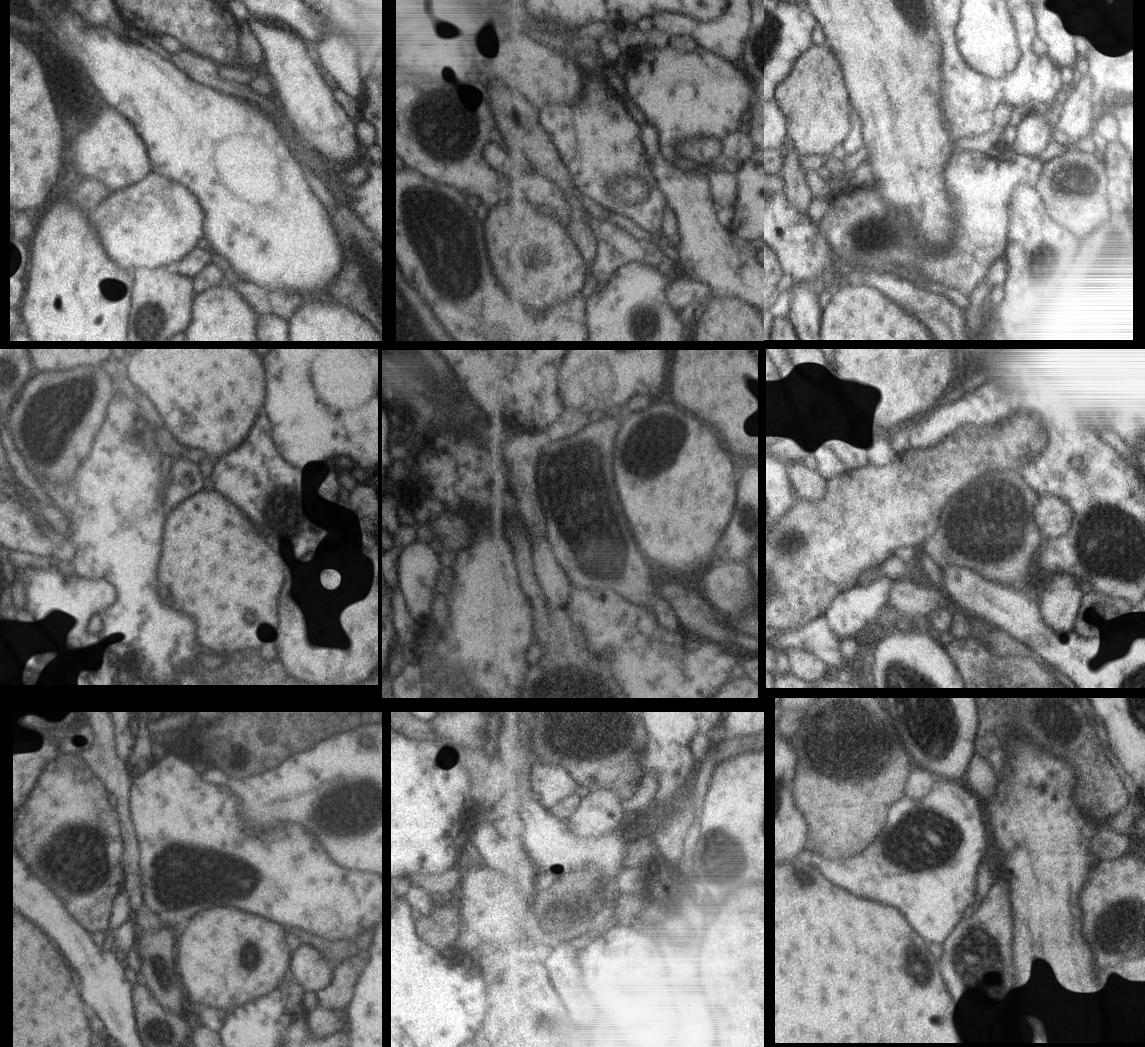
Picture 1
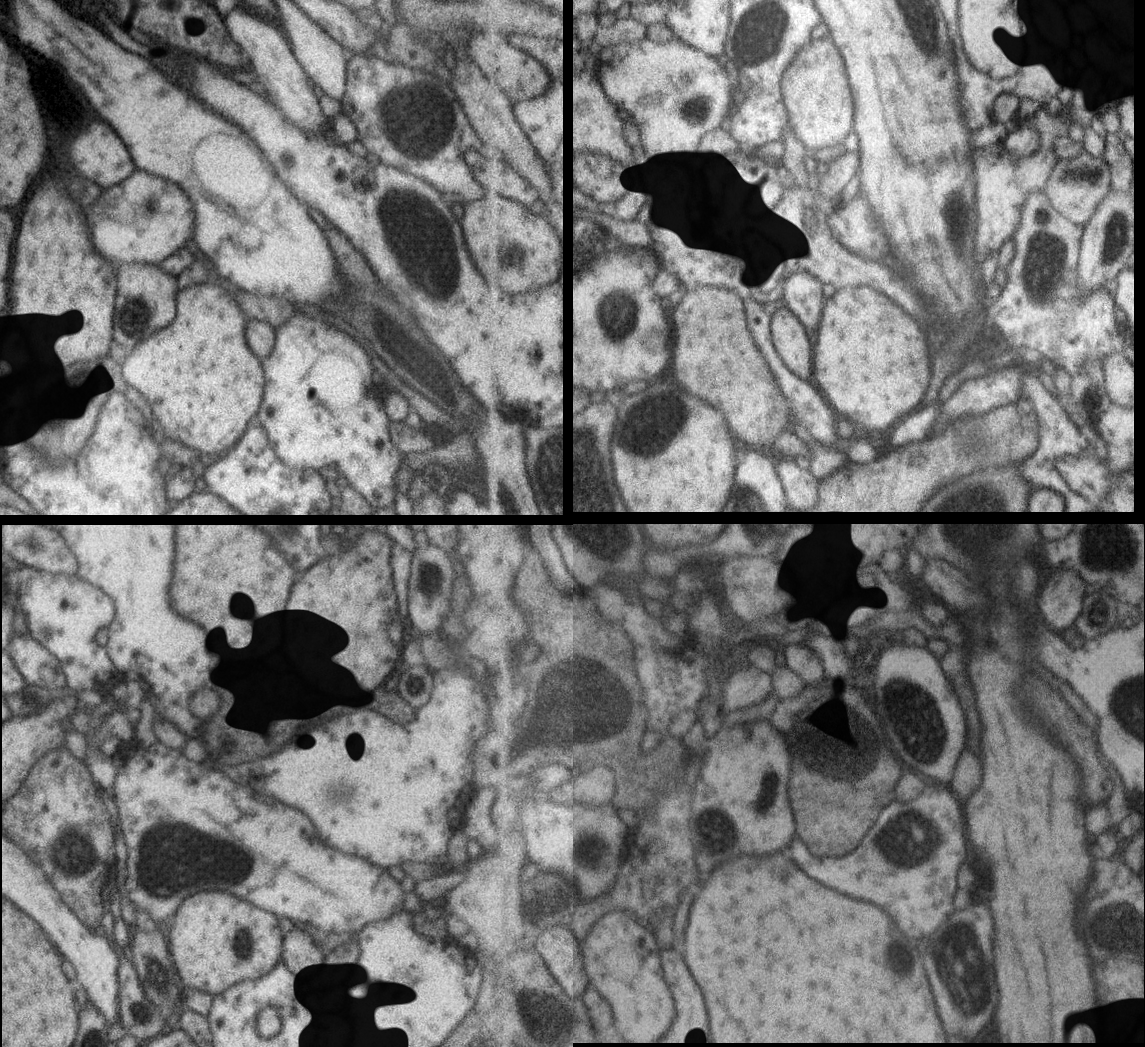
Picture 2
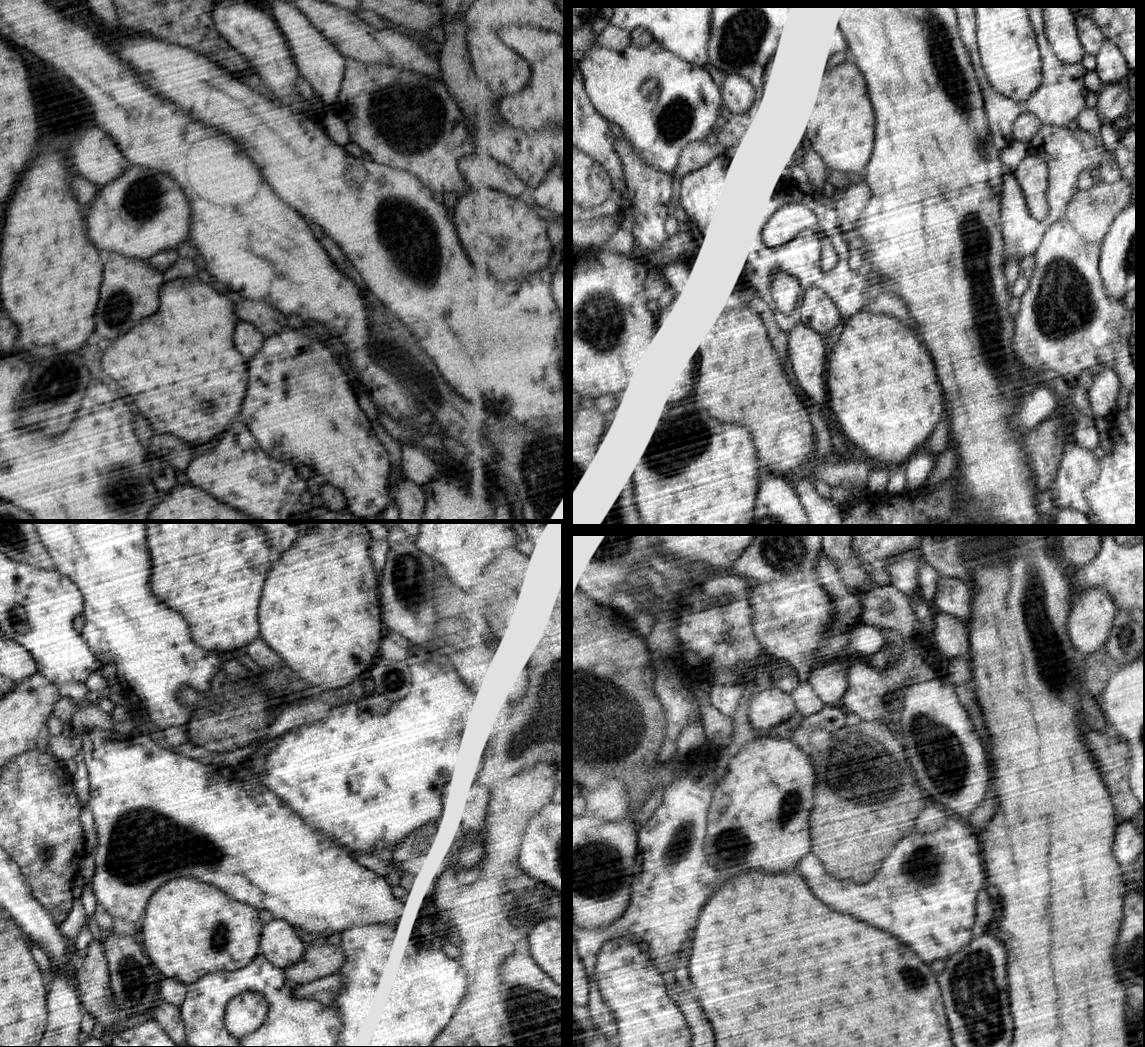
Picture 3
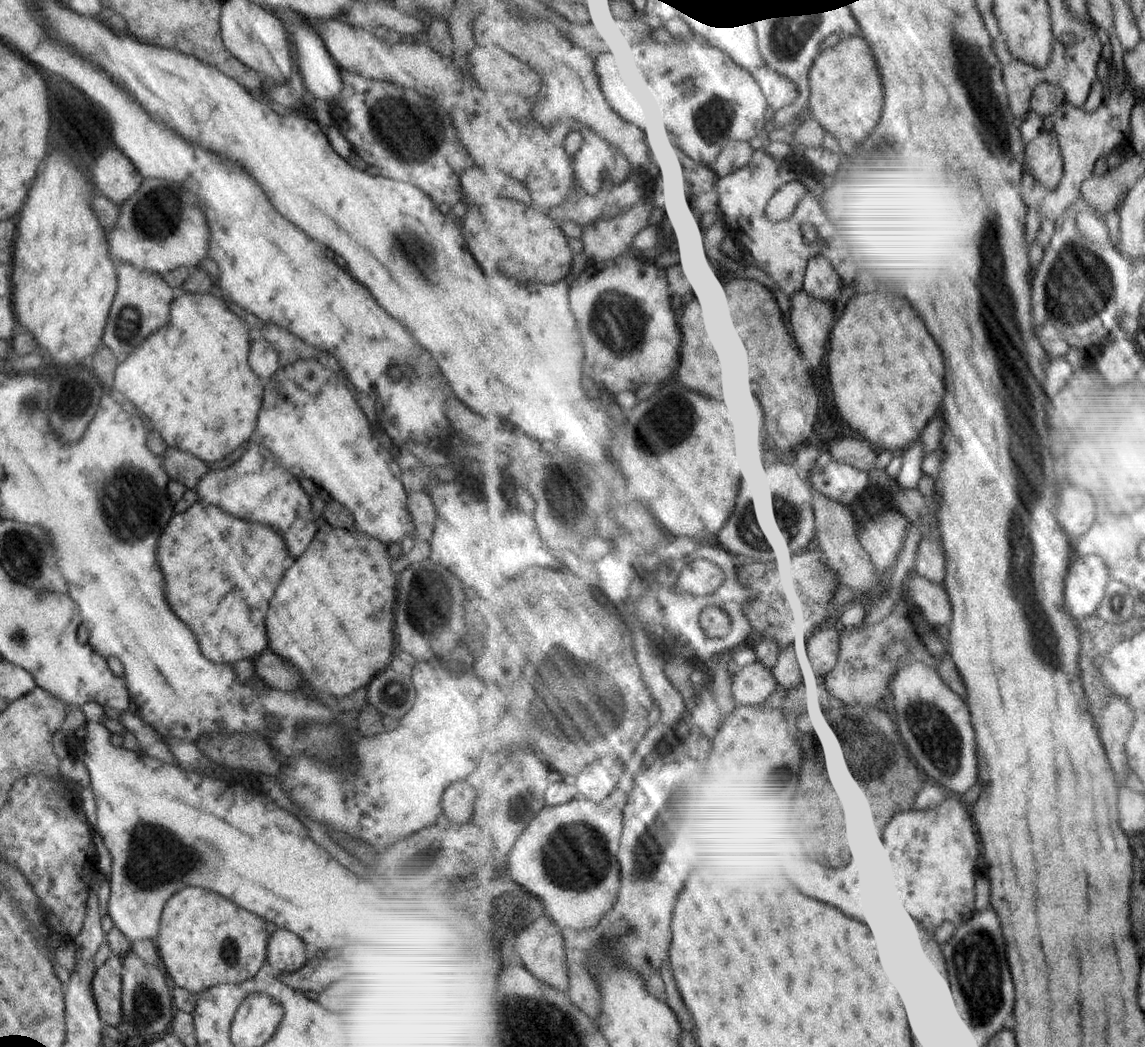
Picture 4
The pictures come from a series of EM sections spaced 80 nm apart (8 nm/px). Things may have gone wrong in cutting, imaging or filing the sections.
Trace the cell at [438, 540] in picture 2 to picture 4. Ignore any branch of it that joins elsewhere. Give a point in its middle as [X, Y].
[420, 504]

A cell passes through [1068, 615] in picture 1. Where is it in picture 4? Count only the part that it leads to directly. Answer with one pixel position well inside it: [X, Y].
[1088, 577]

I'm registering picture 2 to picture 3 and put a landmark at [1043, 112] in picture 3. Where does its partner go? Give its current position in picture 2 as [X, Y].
[1026, 85]

